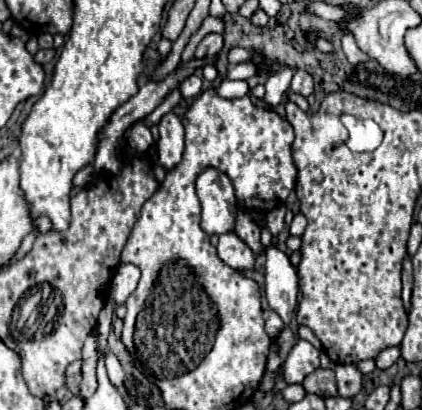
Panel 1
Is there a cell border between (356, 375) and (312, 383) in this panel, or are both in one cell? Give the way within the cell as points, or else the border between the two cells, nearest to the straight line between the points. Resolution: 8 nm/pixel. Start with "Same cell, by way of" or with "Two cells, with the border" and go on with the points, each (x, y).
Two cells, with the border (335, 369), (338, 395)

